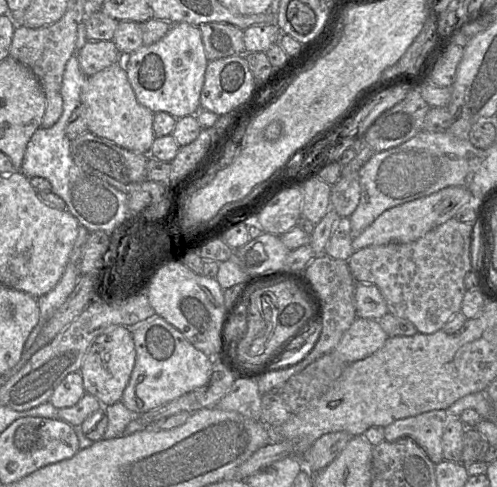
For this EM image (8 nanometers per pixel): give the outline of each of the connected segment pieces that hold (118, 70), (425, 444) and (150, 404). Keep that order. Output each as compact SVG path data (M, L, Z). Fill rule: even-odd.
M124 55L118 62L87 76L81 91L81 104L85 107L85 120L88 131L101 138L107 138L122 148L133 152L149 154L155 139L153 115L141 105L124 69Z
M432 410L399 419L385 427L384 437L387 442L412 439L436 465L443 460L442 435L449 418L446 410Z
M156 315L132 329L136 359L122 402L135 415L165 405L207 383L212 358L196 349L175 327Z

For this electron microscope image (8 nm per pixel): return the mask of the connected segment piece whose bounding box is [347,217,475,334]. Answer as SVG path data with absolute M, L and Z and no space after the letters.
M454 217L414 242L389 243L354 251L347 260L350 272L356 282L372 283L378 287L389 313L398 318L409 320L419 333L433 334L461 309L463 296L466 292L464 277L472 270L470 246L474 224L475 222L460 222Z

